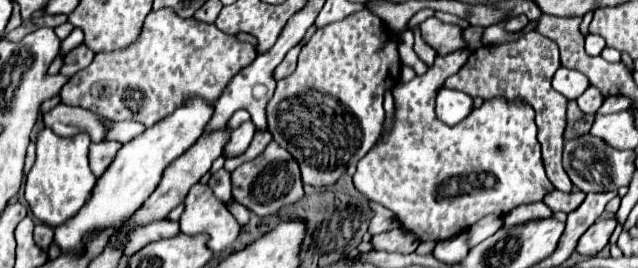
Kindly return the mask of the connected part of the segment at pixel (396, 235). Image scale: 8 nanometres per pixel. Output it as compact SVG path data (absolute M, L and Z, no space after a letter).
M395 228L389 232L375 234L371 238L371 244L373 244L373 248L387 250L387 252L415 252L415 248L419 246L419 240L413 238L411 232Z

